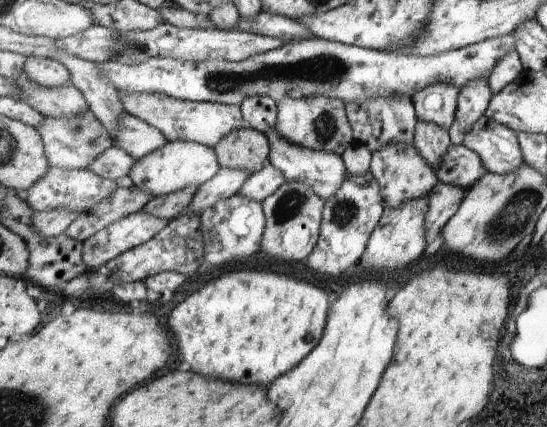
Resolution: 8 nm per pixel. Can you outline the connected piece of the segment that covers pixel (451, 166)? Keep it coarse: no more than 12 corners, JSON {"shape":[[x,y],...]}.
{"shape":[[452,145],[435,172],[468,192],[488,174],[478,152]]}

